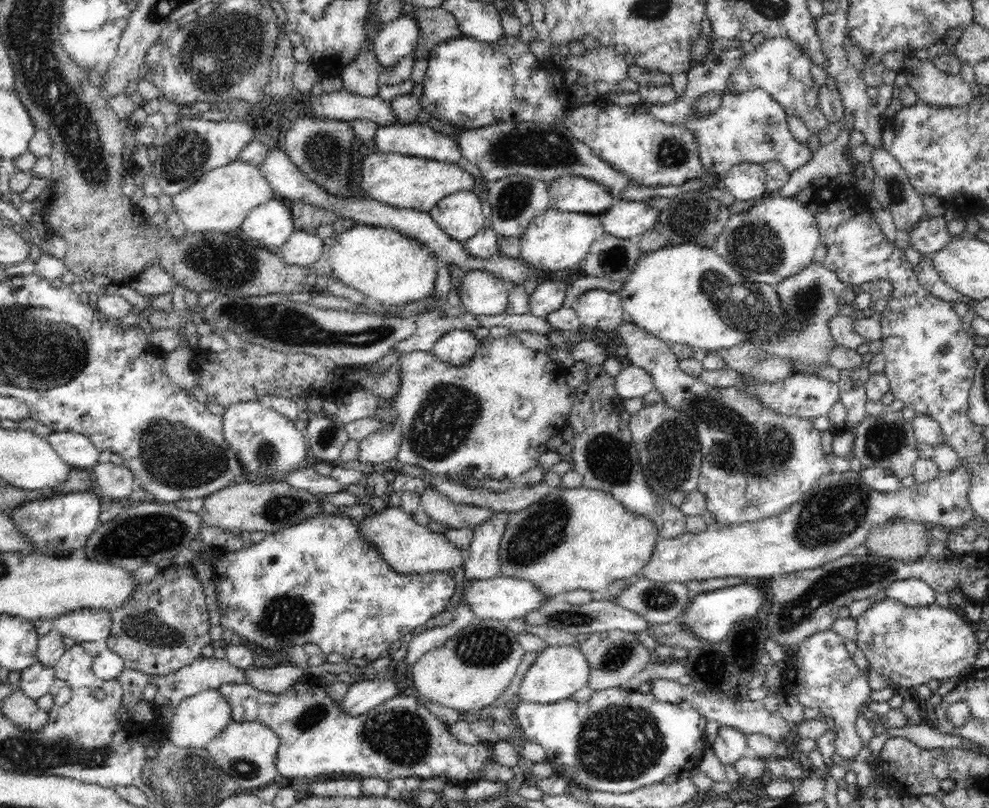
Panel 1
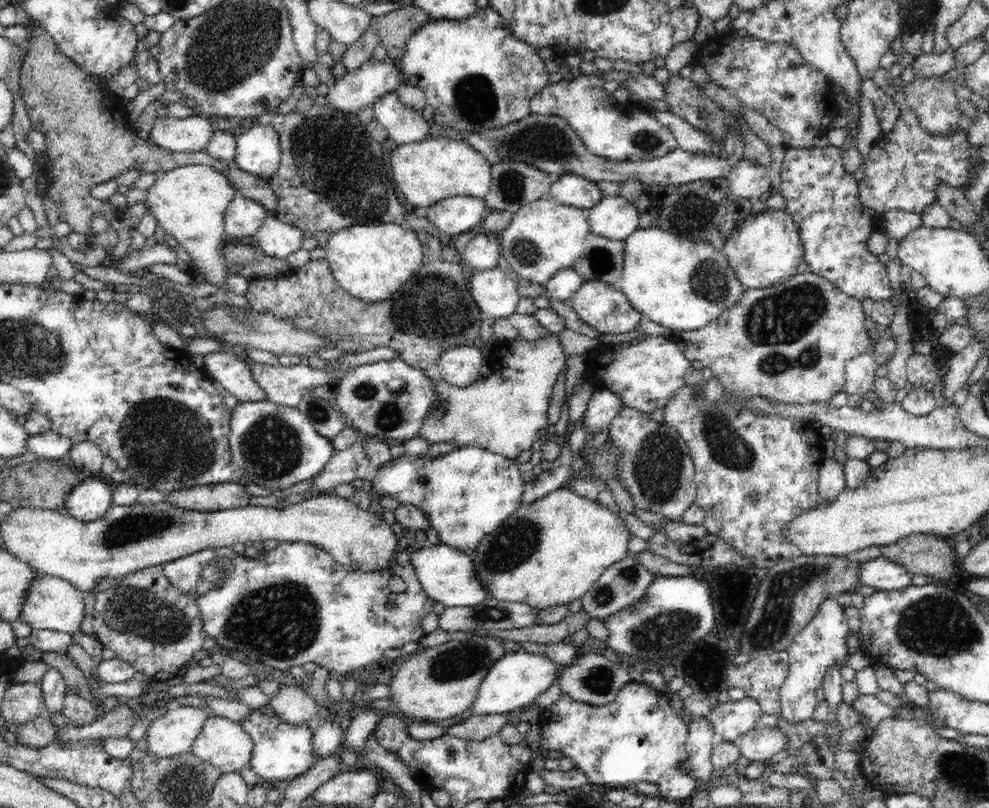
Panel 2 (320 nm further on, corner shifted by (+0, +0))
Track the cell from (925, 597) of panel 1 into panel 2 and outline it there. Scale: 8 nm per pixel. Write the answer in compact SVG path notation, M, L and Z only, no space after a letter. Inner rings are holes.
M879 555L860 563L860 584L875 588L876 591L902 590L912 585L912 578L907 569Z

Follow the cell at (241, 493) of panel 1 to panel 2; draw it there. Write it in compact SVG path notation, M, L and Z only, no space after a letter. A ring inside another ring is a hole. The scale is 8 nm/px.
M240 480L236 482L220 482L208 486L193 486L192 488L173 490L167 493L167 501L178 508L197 511L217 511L236 507L240 509L248 506L250 494L246 492L246 485Z

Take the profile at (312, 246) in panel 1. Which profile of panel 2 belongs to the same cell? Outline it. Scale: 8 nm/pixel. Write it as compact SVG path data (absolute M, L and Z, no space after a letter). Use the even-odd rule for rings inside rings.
M271 215L264 219L264 224L254 238L258 247L268 256L285 259L289 254L301 248L306 233L294 226L283 224L278 217Z

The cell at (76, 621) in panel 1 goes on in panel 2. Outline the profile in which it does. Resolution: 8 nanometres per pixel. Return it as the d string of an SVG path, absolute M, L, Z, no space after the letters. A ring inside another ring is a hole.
M38 573L30 590L26 592L20 621L35 630L52 630L70 635L80 633L80 624L85 620L86 615L85 596L85 591L76 589L72 584L60 578Z

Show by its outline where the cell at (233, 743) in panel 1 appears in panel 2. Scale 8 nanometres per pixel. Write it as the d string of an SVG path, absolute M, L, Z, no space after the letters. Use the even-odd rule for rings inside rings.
M214 716L204 722L191 753L226 774L249 766L252 749L252 739L240 724Z

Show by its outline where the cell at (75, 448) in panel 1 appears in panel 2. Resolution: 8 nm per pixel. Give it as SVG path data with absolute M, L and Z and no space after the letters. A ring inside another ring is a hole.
M54 430L39 435L29 435L27 438L27 450L34 452L39 459L66 461L72 445L73 441L70 438Z

